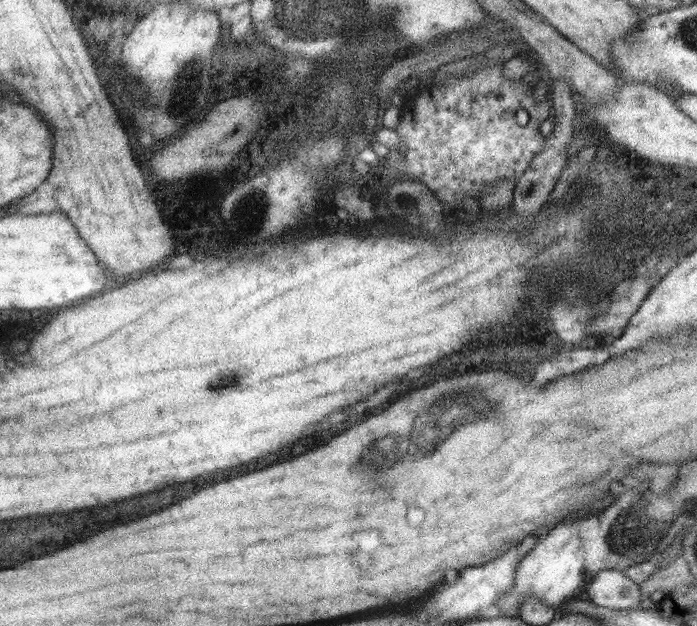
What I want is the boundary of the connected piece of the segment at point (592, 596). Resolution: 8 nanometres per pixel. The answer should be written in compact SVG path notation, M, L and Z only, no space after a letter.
M599 571L587 584L585 592L587 598L599 607L621 610L639 608L639 585L622 571Z

